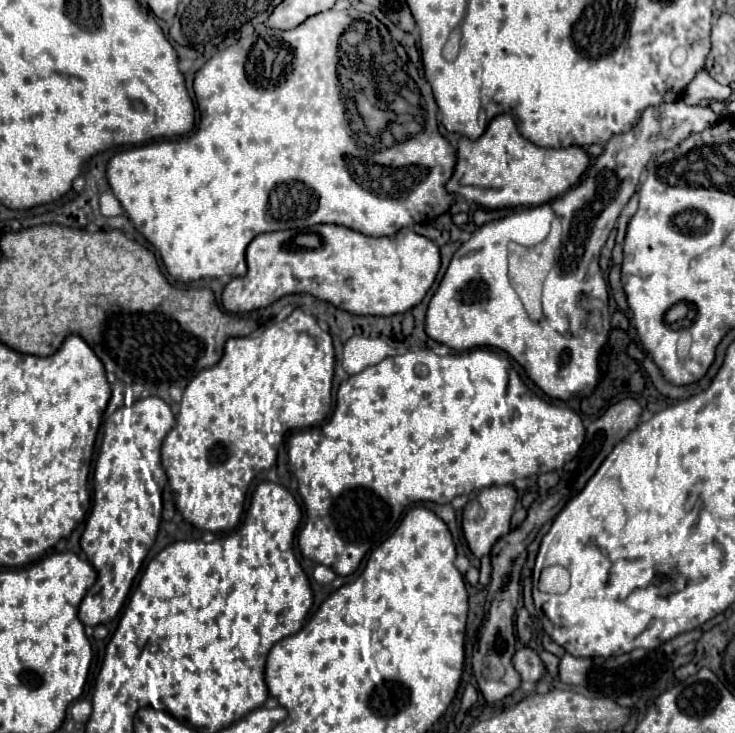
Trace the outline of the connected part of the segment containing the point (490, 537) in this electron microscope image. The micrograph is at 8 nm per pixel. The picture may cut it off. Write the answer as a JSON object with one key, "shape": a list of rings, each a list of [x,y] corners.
{"shape":[[[513,486],[485,488],[477,494],[475,500],[467,502],[467,506],[463,508],[463,534],[465,534],[469,550],[477,558],[487,556],[491,552],[491,546],[495,544],[495,540],[499,540],[501,536],[505,536],[509,532],[509,520],[511,520],[515,502],[517,502],[517,492]]]}

